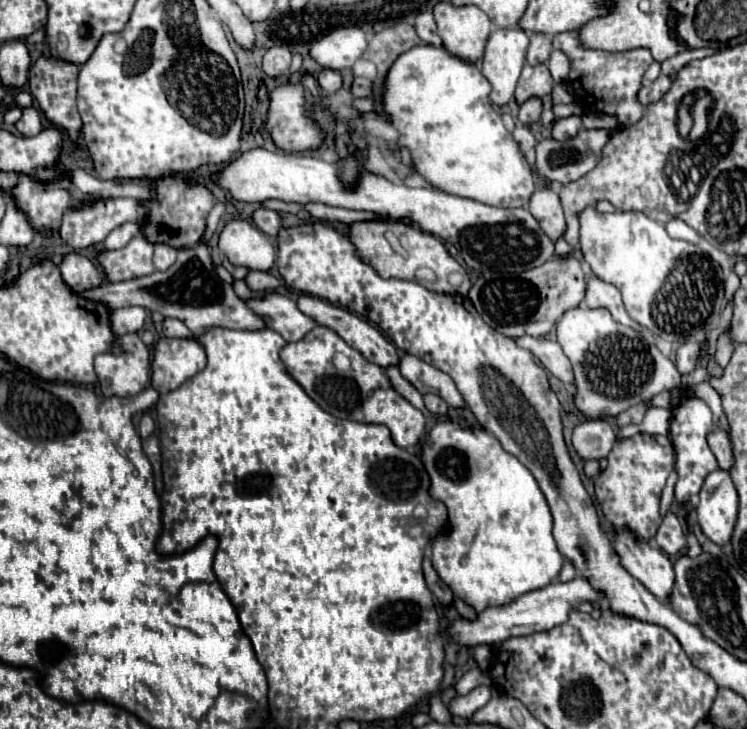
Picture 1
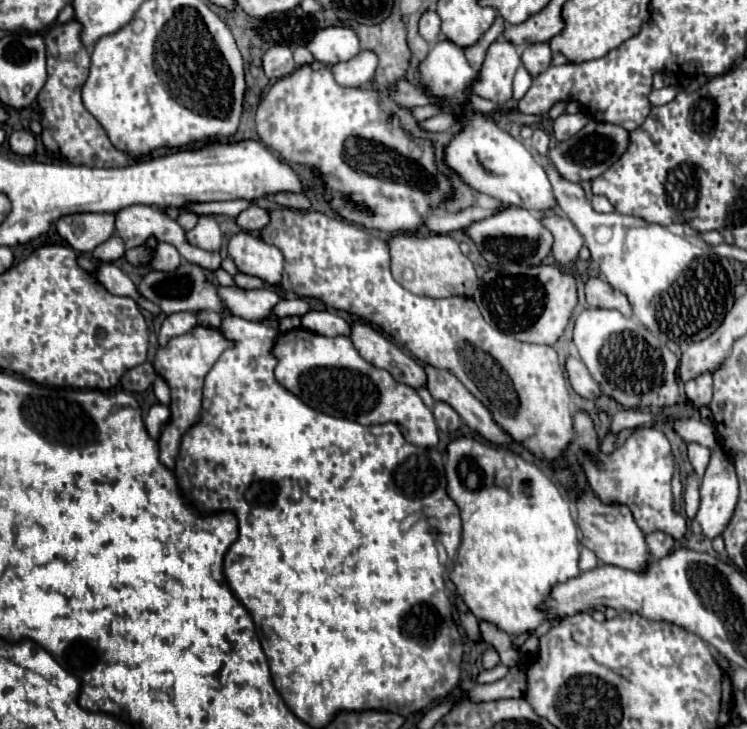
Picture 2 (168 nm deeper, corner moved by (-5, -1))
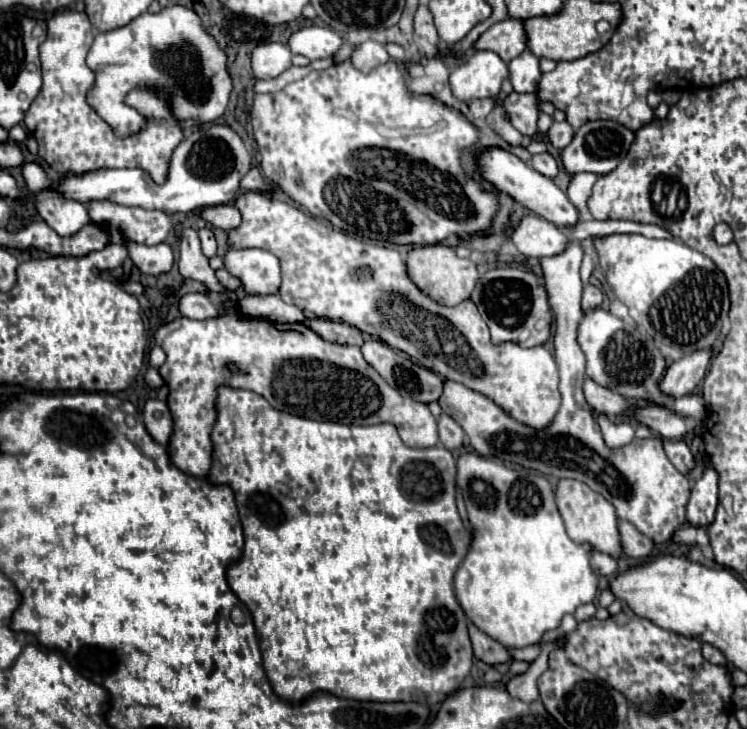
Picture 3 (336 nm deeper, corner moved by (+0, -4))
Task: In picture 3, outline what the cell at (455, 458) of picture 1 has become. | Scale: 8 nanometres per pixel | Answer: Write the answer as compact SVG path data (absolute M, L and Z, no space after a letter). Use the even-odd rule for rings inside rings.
M467 453L459 457L457 481L463 489L473 543L455 573L455 595L477 629L509 649L537 645L547 631L561 625L565 615L573 615L579 605L595 601L601 577L591 567L593 547L569 539L555 505L555 493L543 475L509 469L495 459Z

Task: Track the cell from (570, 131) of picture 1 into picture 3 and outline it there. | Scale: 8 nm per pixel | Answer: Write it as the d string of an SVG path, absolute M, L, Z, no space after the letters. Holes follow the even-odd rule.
M553 121L551 129L549 129L549 141L551 141L551 145L557 147L557 149L567 147L567 145L571 143L573 135L575 135L575 131L573 131L573 127L571 127L567 121L561 121L561 123Z

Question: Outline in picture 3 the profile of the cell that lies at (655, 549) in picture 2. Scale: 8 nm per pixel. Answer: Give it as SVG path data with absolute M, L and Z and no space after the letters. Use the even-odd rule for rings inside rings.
M621 521L619 523L619 537L621 537L621 547L623 547L623 553L627 557L633 557L633 559L641 559L641 557L647 557L653 549L653 541L647 539L645 535L641 535L631 523L627 521Z

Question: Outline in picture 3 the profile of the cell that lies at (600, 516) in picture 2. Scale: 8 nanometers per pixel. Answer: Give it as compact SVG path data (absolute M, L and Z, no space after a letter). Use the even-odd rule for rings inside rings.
M559 479L555 489L555 501L559 507L559 513L565 521L567 533L575 543L591 543L593 549L601 553L609 553L613 557L621 557L621 543L619 543L619 531L617 531L617 515L615 507L603 499L597 491L587 487L585 483L577 479Z

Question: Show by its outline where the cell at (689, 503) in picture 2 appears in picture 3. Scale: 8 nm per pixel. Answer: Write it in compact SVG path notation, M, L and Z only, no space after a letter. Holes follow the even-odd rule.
M663 441L663 447L665 447L665 453L669 457L669 461L683 473L687 475L695 463L693 459L693 453L689 449L689 445L685 441Z

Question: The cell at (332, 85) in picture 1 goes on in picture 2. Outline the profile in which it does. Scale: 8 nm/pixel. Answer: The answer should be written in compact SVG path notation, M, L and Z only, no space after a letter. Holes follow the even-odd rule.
M360 52L360 56L354 56L348 62L340 62L332 66L332 74L340 86L354 86L364 88L378 64L378 58L374 52Z

